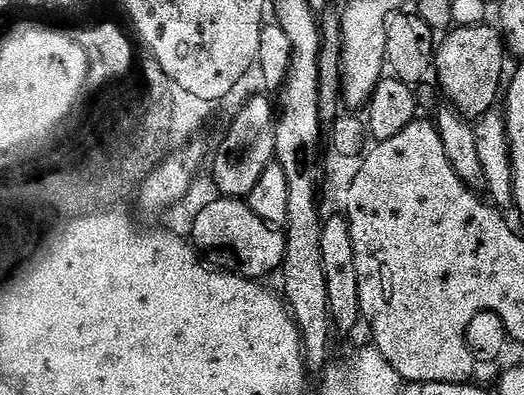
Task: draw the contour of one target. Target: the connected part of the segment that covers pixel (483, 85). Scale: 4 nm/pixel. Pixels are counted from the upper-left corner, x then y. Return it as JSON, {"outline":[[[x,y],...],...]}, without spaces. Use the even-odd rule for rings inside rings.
{"outline":[[[485,23],[467,28],[455,27],[446,32],[432,60],[436,72],[438,68],[438,84],[450,99],[447,101],[455,111],[467,118],[481,118],[500,100],[500,89],[504,84],[502,56],[505,57],[507,51],[501,31],[497,27],[490,27],[489,23]]]}

